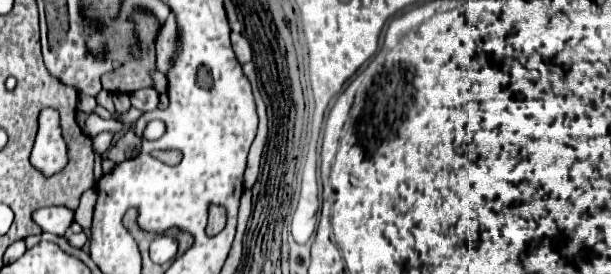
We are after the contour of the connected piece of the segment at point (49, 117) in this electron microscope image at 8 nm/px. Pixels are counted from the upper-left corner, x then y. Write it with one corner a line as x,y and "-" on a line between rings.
44,109
40,113
40,131
30,161
44,175
54,175
68,161
66,143
58,127
58,113
54,109

